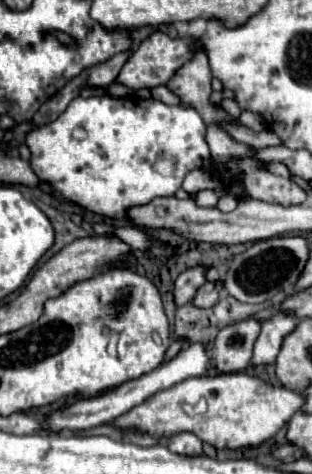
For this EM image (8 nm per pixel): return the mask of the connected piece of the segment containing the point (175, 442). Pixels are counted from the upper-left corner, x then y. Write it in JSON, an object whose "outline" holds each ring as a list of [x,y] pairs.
{"outline":[[[178,433],[166,441],[166,447],[180,455],[202,455],[202,441],[194,433]]]}

